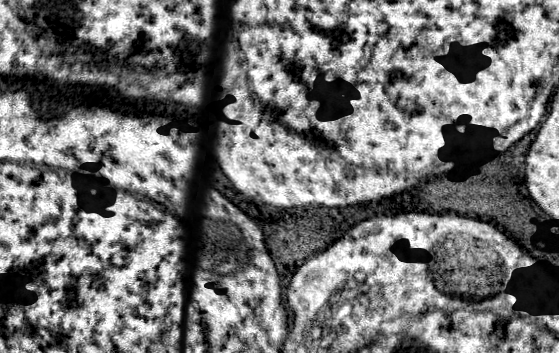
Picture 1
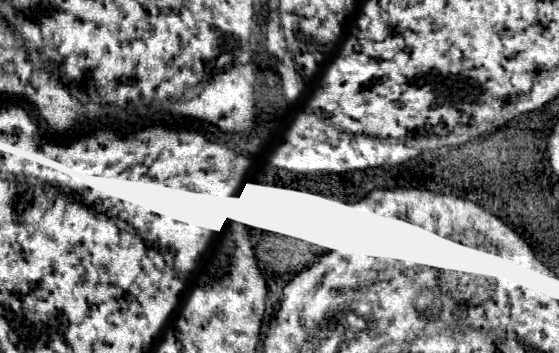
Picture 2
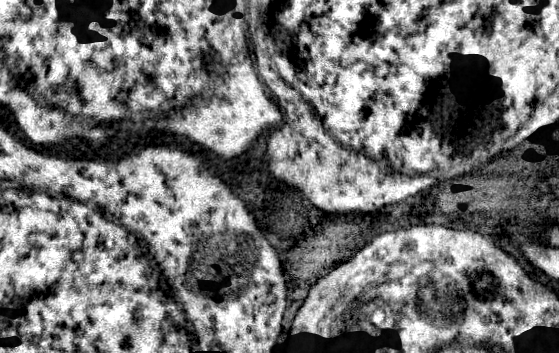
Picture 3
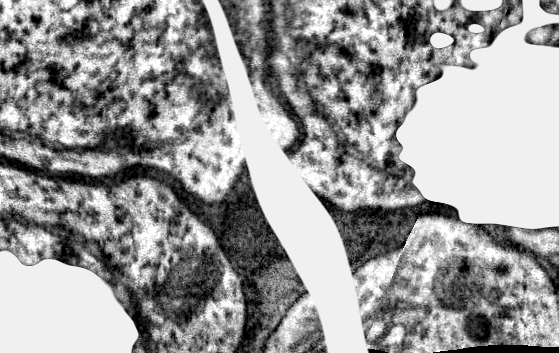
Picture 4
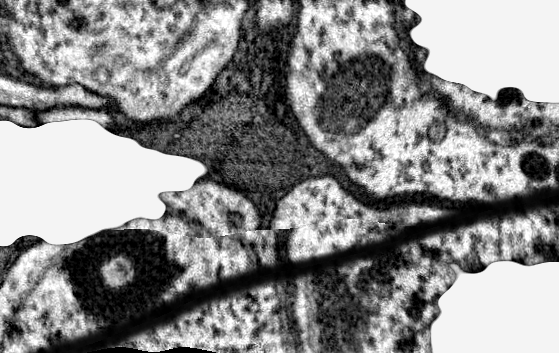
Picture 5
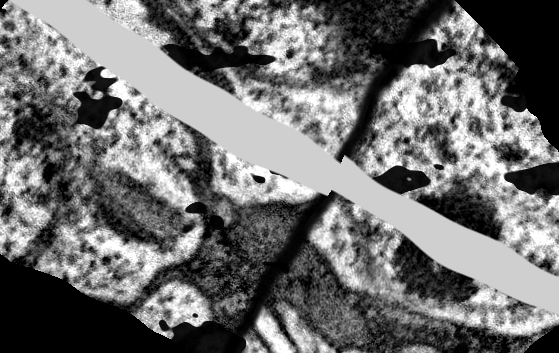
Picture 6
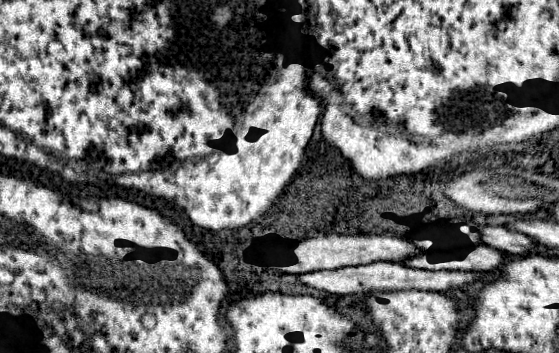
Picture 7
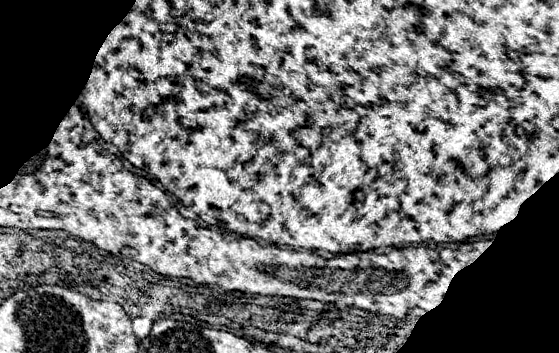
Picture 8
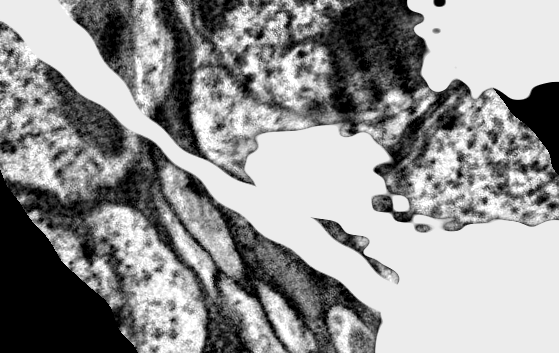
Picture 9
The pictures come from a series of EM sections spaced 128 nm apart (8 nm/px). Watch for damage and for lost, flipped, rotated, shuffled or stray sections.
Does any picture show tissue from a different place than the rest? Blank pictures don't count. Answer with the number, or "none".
8

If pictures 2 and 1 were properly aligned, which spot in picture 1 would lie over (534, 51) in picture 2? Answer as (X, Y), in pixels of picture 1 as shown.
(527, 66)

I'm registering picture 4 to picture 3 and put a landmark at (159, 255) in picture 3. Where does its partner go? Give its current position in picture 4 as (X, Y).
(144, 270)

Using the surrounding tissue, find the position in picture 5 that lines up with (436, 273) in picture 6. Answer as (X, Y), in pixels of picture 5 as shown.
(115, 262)

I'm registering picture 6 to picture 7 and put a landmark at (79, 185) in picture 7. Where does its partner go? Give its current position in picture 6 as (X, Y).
(156, 34)

